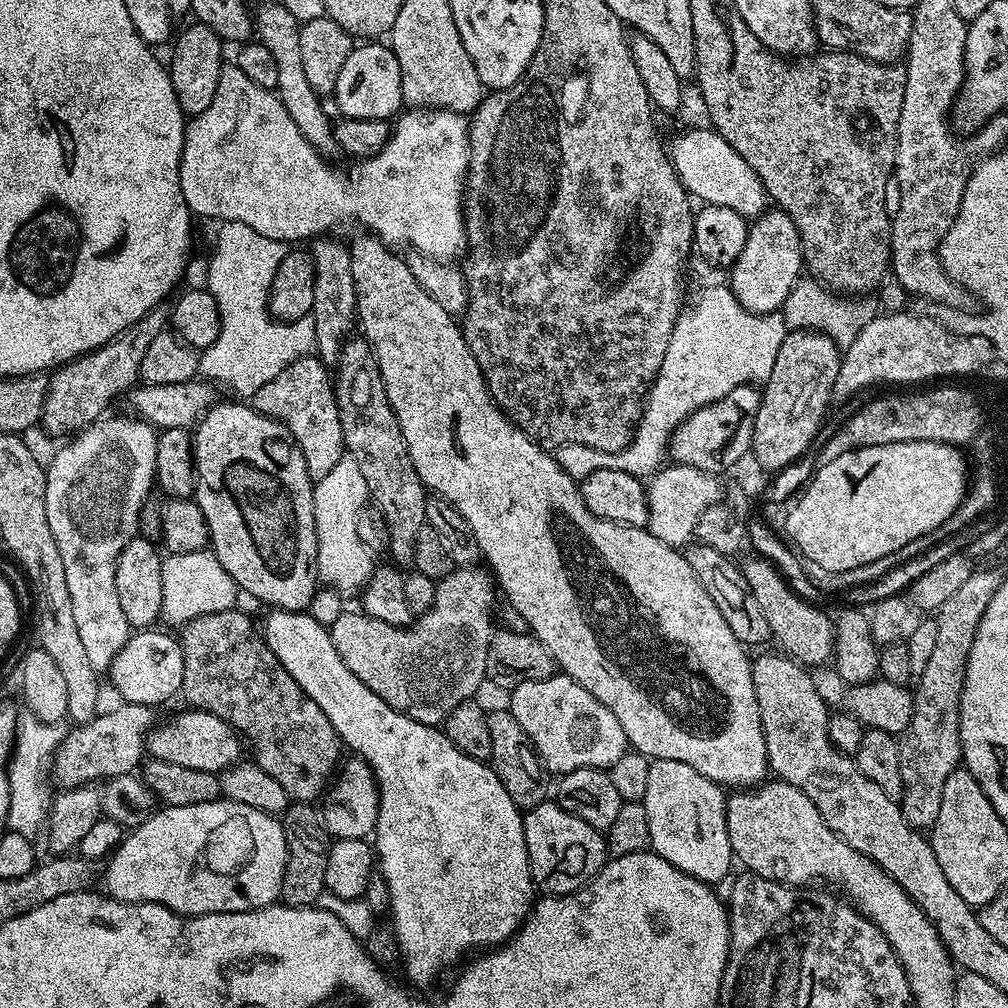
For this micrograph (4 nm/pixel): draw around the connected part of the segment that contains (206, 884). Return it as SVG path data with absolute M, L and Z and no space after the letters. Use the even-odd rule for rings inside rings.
M223 798L214 802L198 802L194 806L164 806L153 812L152 817L142 822L138 827L131 829L121 840L115 852L107 861L108 873L103 873L102 880L108 883L107 895L113 900L125 900L127 904L161 904L176 912L180 916L201 916L202 914L222 914L223 912L249 912L265 908L267 904L275 904L280 900L280 891L284 881L284 871L288 861L288 847L283 823L275 815L254 810L254 806L242 806L242 802L225 800Z

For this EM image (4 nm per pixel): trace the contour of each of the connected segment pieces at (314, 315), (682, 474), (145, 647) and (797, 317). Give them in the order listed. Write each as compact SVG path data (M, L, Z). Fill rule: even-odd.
M316 238L310 244L312 273L316 275L314 302L310 313L316 331L315 351L328 362L335 361L339 357L341 348L349 339L348 331L351 330L352 324L354 328L358 320L352 254L347 243L340 243L344 242L336 238Z
M672 462L661 467L646 484L648 531L654 534L654 538L666 542L666 546L683 549L695 537L698 518L702 518L702 514L706 514L710 506L721 500L720 480L719 475L703 472L685 464Z
M136 630L124 643L124 650L119 657L120 680L124 683L123 699L130 704L157 706L172 695L177 695L182 686L184 659L179 639L168 632L157 630Z
M801 278L790 290L782 315L789 329L821 332L843 350L852 345L854 338L858 338L862 326L878 315L878 308L872 298L845 298L831 288L825 288L818 280Z

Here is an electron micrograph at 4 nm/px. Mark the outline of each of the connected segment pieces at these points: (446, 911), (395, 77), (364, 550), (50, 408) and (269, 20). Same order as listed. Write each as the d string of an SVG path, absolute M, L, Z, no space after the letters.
M272 610L267 614L269 616L264 620L264 628L262 624L264 644L274 654L274 658L278 658L280 665L288 671L290 678L294 678L294 682L298 682L298 686L304 691L305 696L318 702L322 714L326 714L326 718L330 718L330 726L334 726L336 735L347 747L349 744L353 748L352 752L357 757L367 761L376 778L380 795L380 809L374 831L374 856L378 861L379 875L384 877L386 886L390 890L390 925L396 934L399 959L402 961L402 965L404 964L405 974L416 984L432 984L439 978L440 972L446 971L451 964L459 965L465 959L465 957L463 958L464 952L473 951L472 953L475 953L477 950L491 950L505 944L524 925L525 920L528 919L528 913L534 907L534 895L532 896L534 885L526 850L522 809L513 802L510 794L506 794L506 786L502 786L498 774L485 761L470 758L465 752L458 750L458 746L454 746L454 742L450 742L448 735L439 727L423 724L406 714L394 711L385 700L378 698L378 694L374 694L374 690L370 690L370 686L366 686L366 682L362 682L362 678L354 678L354 674L350 674L346 662L342 662L342 658L334 646L331 631L316 621L315 616L307 611Z
M384 42L357 43L346 62L342 62L334 93L341 117L349 120L388 120L401 111L404 104L402 70L391 47L380 43Z
M345 455L331 468L326 478L315 481L312 489L314 498L314 522L318 538L316 570L319 579L341 594L359 593L374 571L373 553L358 538L358 514L369 503L368 483L362 478L362 470L354 458Z
M164 306L154 308L109 344L55 369L48 381L39 427L45 428L52 436L68 438L83 432L88 425L95 424L107 413L104 411L111 406L115 396L122 395L124 391L125 395L140 380L142 358L150 342L165 332L169 324L169 309Z
M282 2L264 4L254 12L255 35L259 43L264 44L266 50L270 50L270 55L278 65L275 91L280 97L282 106L286 106L286 114L294 118L294 126L302 130L306 142L310 142L312 148L316 148L321 156L332 158L332 155L337 155L338 152L334 124L331 119L328 121L328 116L320 105L321 97L310 86L310 82L306 82L306 70L302 70L302 45L298 43L300 25L301 21L296 20L294 14L290 14L290 10L286 10Z

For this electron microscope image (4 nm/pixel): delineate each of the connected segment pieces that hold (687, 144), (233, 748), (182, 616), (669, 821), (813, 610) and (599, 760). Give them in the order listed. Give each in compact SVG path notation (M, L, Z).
M711 127L692 128L672 140L670 168L689 197L704 204L726 206L745 218L756 218L765 211L766 193L758 174L746 166L746 158L723 140Z
M199 710L187 711L180 712L169 720L161 719L149 732L146 752L151 759L174 762L178 766L190 766L190 770L206 770L217 774L231 768L233 764L241 763L242 737L239 732L214 714Z
M210 550L190 554L168 554L162 560L162 610L163 623L183 626L202 614L224 612L236 608L238 589L234 578L226 574L222 562Z
M652 760L650 783L642 801L650 818L650 848L678 870L698 878L703 884L716 883L734 865L730 834L726 826L726 792L721 785L698 774L694 766L677 760Z
M757 554L750 555L748 561L743 561L742 571L744 581L750 590L750 594L754 594L754 602L758 602L758 610L762 610L762 618L766 618L766 626L770 626L772 631L771 639L777 640L781 644L783 651L791 656L798 664L805 666L813 666L812 664L824 664L833 659L834 649L836 646L836 630L834 620L831 615L827 616L823 612L823 607L817 606L815 603L804 600L795 590L793 590L784 576L769 560Z
M557 674L550 678L542 678L534 682L522 682L516 688L511 689L510 711L512 716L522 726L522 730L528 735L528 743L536 750L540 763L549 773L563 774L573 772L579 768L611 768L618 758L622 758L624 752L629 751L630 745L622 726L618 726L618 718L590 690L586 690L577 680L571 676Z

